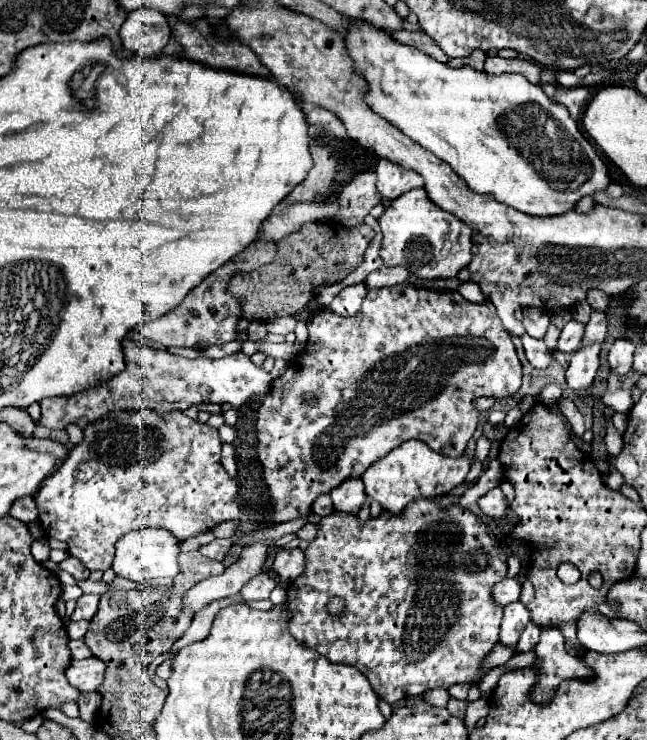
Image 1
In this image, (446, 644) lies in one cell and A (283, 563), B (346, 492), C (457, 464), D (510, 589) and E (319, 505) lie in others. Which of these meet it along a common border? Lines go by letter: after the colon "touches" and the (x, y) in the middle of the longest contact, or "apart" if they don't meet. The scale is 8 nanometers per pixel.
A: touches (303, 570)
B: touches (345, 511)
C: touches (406, 505)
D: touches (492, 591)
E: touches (328, 513)

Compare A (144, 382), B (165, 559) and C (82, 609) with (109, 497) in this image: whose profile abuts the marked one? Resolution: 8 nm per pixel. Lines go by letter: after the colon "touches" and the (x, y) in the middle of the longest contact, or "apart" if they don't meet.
A: touches (133, 409)
B: touches (141, 528)
C: apart

